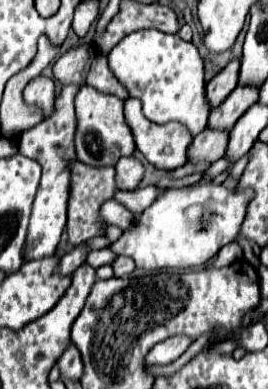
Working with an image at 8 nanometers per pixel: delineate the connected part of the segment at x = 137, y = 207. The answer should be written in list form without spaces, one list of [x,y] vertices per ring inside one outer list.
[[[139,187],[139,189],[135,189],[135,191],[117,191],[115,193],[115,199],[119,201],[119,203],[123,203],[133,215],[141,215],[145,209],[147,209],[147,205],[159,195],[159,193],[163,193],[163,191],[159,191],[157,187]]]

